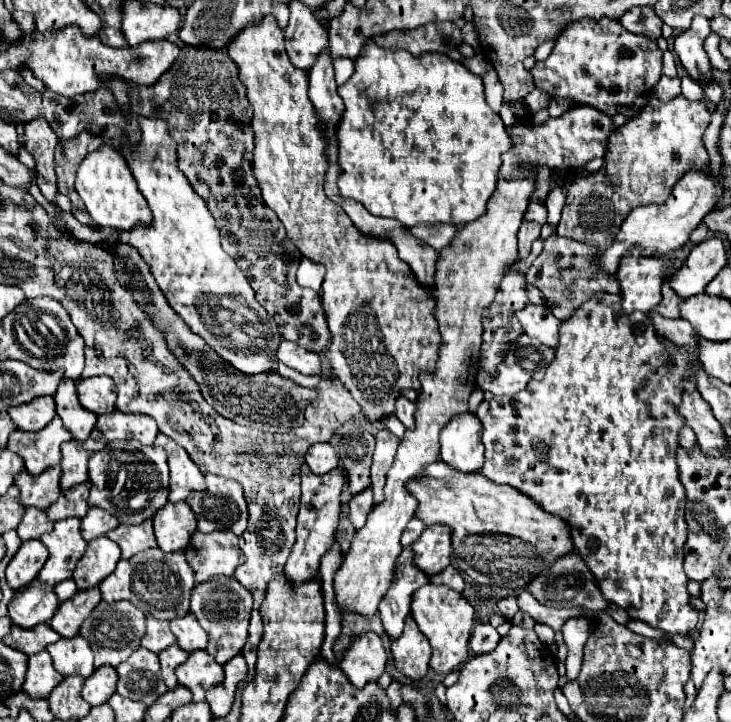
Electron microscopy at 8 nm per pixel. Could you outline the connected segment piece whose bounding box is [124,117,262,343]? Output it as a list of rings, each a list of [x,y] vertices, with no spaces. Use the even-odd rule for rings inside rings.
[[[138,117],[138,123],[142,129],[142,141],[136,149],[124,149],[124,157],[154,219],[148,227],[134,227],[128,235],[128,243],[150,267],[150,273],[170,307],[208,343],[208,327],[200,317],[200,299],[204,295],[240,295],[252,309],[262,311],[262,307],[254,301],[254,289],[238,269],[236,261],[222,249],[220,231],[206,203],[192,191],[186,175],[176,167],[176,145],[166,131],[166,123],[162,119],[144,117]]]

